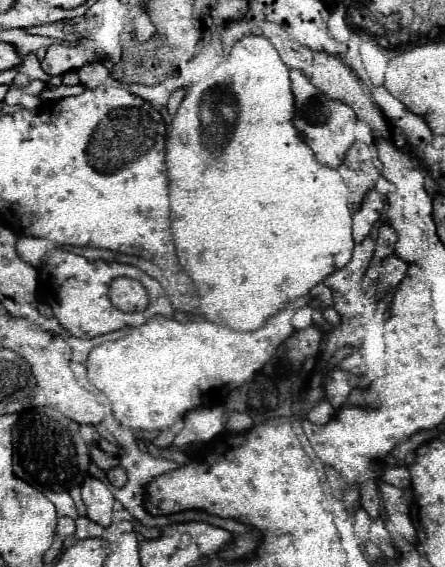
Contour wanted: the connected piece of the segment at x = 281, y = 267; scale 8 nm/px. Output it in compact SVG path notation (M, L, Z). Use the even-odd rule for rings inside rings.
M246 35L238 39L226 59L202 81L192 85L180 109L176 111L166 142L166 173L170 177L170 201L172 201L172 233L174 233L174 247L178 255L180 269L194 281L196 293L196 313L204 319L226 325L238 331L254 331L258 329L270 315L280 311L286 303L306 295L316 283L320 283L326 275L334 273L336 269L344 267L352 259L352 215L348 211L348 187L338 175L338 171L320 165L312 153L312 149L300 139L296 129L290 123L292 117L292 93L290 93L290 79L288 67L282 63L280 55L276 53L274 45L262 35Z

